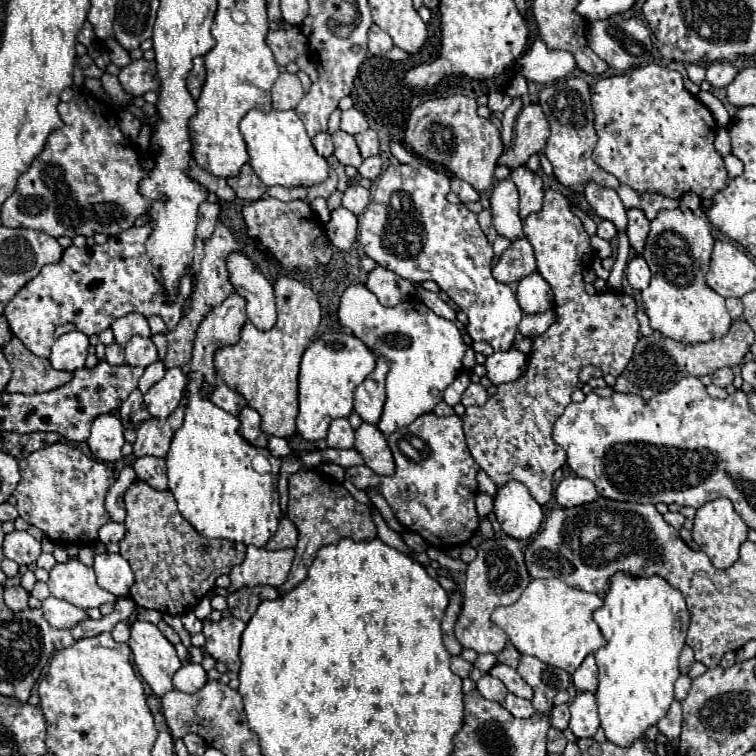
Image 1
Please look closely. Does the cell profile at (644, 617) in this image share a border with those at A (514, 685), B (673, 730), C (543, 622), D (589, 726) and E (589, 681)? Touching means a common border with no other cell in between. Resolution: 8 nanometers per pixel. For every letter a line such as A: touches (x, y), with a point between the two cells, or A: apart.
A: apart
B: touches (664, 714)
C: touches (598, 624)
D: touches (597, 709)
E: touches (597, 672)

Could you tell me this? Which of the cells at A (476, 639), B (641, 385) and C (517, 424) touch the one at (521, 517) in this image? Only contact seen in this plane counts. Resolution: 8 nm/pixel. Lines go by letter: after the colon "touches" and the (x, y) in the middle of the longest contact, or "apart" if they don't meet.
A: touches (513, 538)
B: apart
C: touches (523, 486)

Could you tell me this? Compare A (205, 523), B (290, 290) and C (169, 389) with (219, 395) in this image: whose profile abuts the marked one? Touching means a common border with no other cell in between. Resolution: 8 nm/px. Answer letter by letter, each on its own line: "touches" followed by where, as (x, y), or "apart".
A: touches (221, 407)
B: touches (235, 390)
C: apart

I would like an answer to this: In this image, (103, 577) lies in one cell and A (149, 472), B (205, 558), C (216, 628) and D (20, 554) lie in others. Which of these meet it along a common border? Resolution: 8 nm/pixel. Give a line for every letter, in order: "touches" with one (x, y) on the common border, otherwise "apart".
A: apart
B: touches (131, 568)
C: apart
D: apart

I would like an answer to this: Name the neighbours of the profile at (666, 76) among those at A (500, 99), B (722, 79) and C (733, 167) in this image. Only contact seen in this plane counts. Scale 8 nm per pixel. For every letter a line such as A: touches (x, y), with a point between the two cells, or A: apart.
A: apart
B: apart
C: touches (726, 169)

